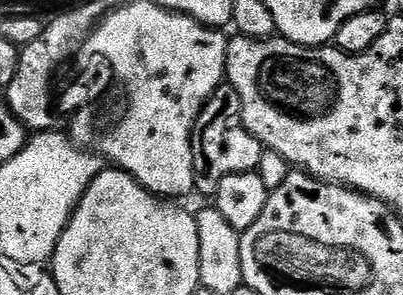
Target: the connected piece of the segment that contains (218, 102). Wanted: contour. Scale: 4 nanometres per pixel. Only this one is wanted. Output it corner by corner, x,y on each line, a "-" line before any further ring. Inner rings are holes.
227,83
219,85
214,95
210,95
210,99
202,107
196,125
192,128
195,192
205,193
208,199
215,198
218,183
222,183
226,175
251,173
260,168
260,157
265,148
258,138
250,135
241,111
242,103
238,99
238,91
234,91
234,87

